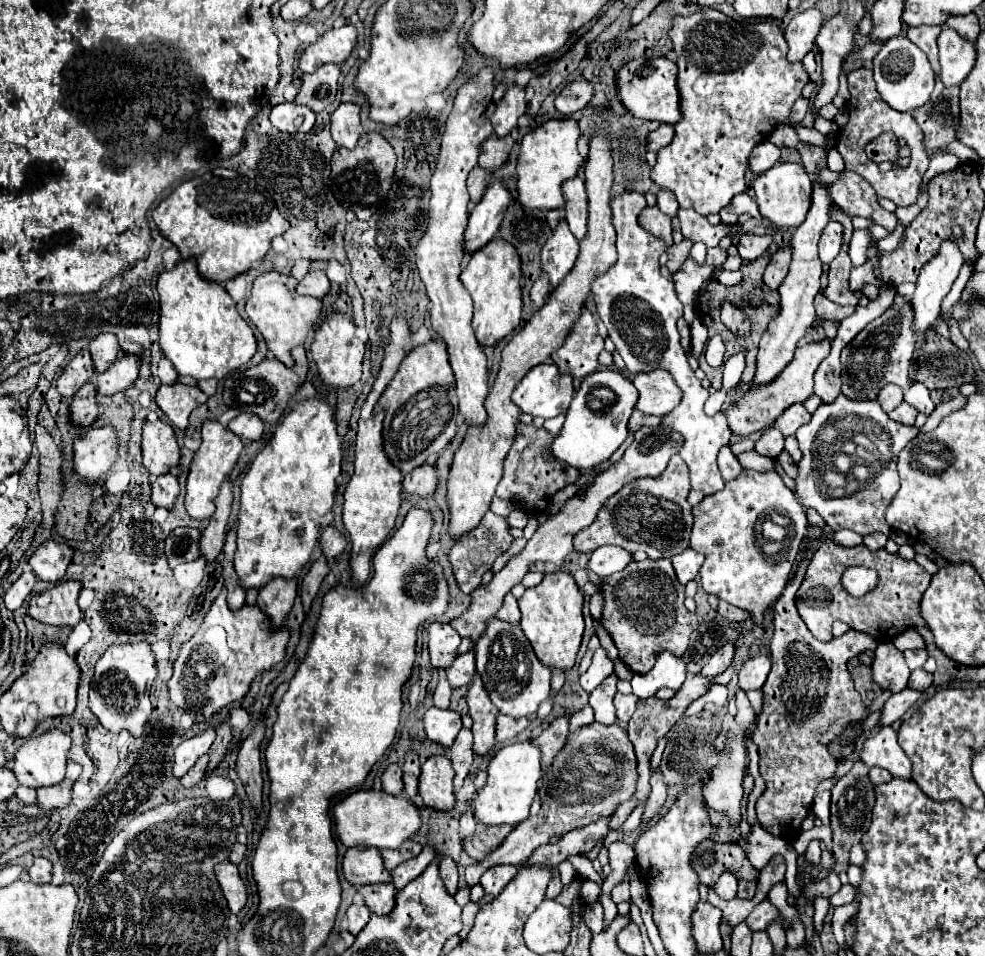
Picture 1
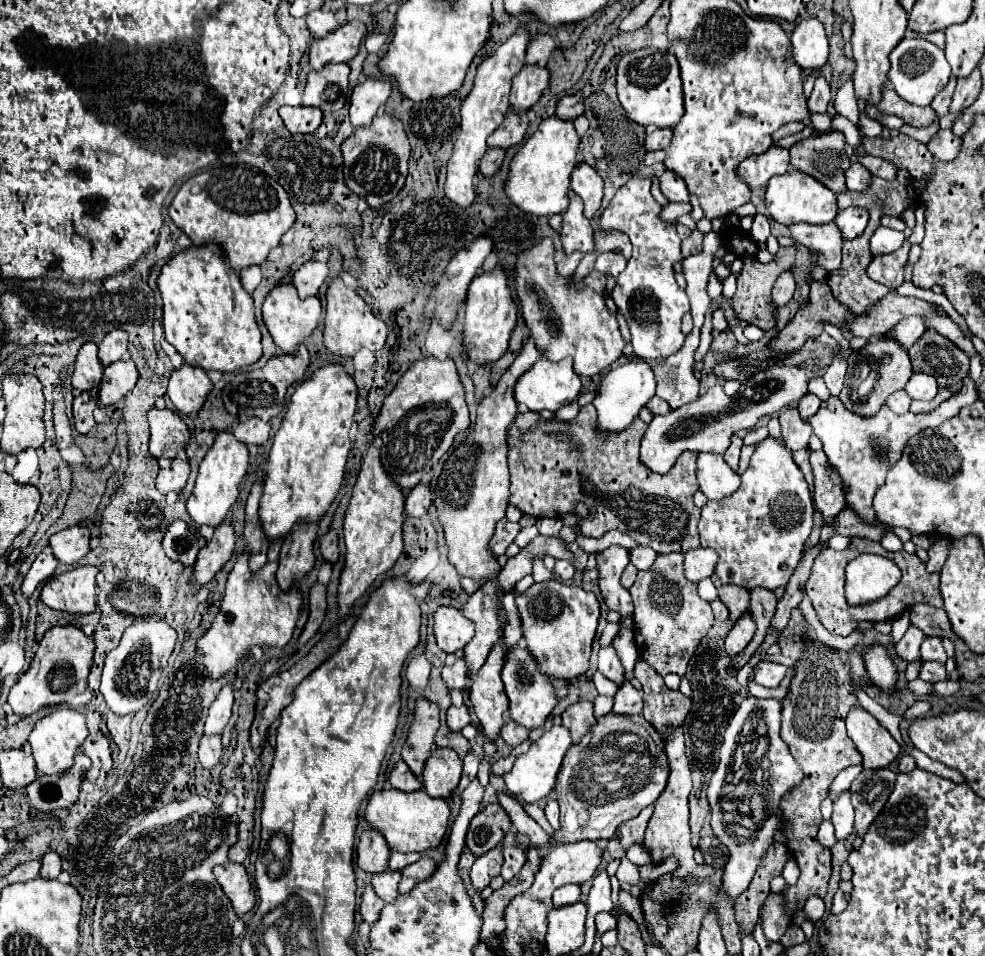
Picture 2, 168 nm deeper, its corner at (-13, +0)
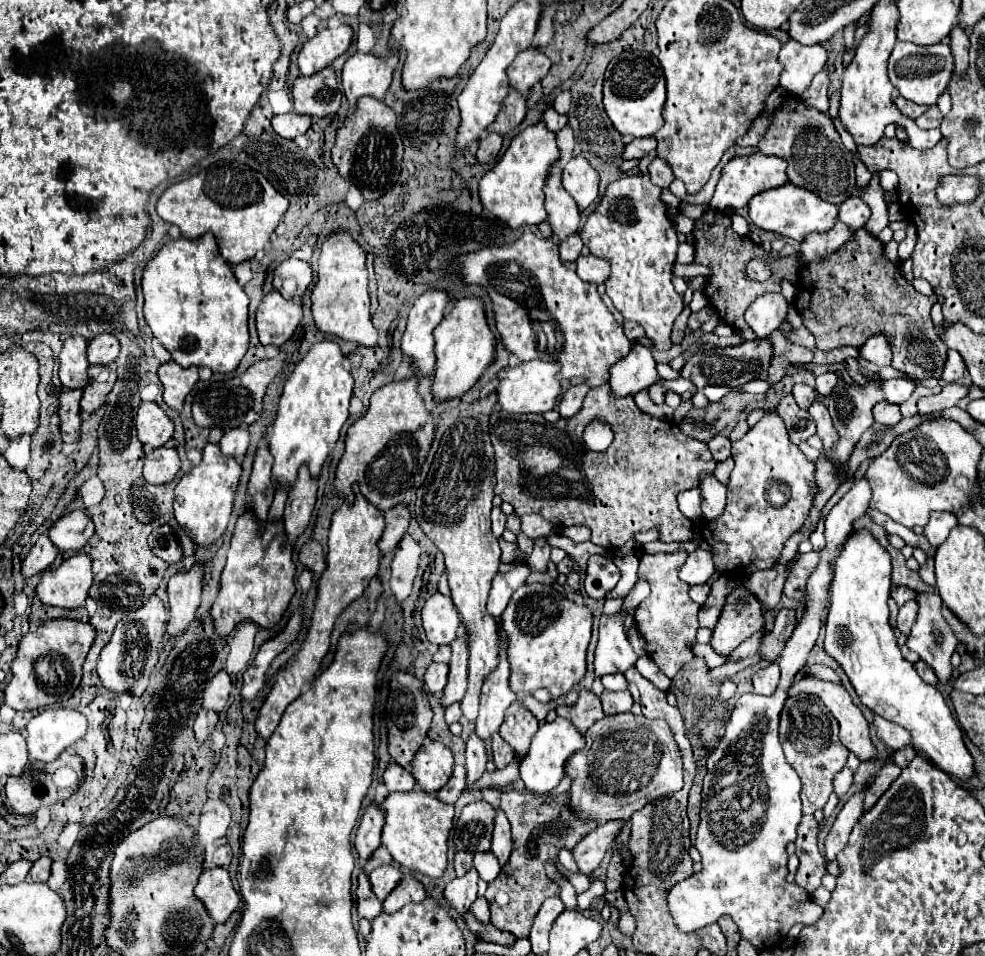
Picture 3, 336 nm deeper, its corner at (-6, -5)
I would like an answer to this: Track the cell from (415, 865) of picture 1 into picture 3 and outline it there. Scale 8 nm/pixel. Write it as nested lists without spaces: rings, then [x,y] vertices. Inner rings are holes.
[[[405,875],[399,885],[391,891],[391,895],[383,901],[383,911],[393,913],[407,903],[421,903],[425,899],[425,887],[415,877]]]

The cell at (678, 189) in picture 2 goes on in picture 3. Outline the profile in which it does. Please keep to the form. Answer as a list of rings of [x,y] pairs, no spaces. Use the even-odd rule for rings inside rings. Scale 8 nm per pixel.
[[[653,159],[653,163],[649,165],[649,175],[651,175],[651,181],[661,189],[667,189],[675,179],[671,167],[663,159]]]

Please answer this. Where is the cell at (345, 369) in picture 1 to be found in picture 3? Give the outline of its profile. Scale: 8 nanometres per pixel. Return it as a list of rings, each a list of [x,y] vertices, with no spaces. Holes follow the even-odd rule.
[[[349,233],[329,235],[321,245],[319,255],[319,281],[313,287],[313,319],[319,331],[327,335],[335,335],[343,341],[351,341],[359,347],[373,349],[377,347],[377,329],[371,323],[369,313],[369,293],[367,293],[367,269],[365,269],[365,253],[351,239]]]

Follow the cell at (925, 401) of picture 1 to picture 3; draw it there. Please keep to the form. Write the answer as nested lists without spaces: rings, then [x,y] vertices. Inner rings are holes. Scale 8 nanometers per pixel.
[[[897,377],[897,379],[889,379],[889,381],[883,381],[883,391],[885,391],[885,399],[889,403],[897,403],[901,405],[903,401],[907,401],[913,391],[917,389],[917,385],[909,379],[903,379],[903,377]]]

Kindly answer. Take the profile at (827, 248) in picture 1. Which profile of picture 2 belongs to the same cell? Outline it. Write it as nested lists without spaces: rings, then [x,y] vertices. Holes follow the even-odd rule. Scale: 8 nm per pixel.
[[[844,208],[838,212],[834,222],[842,230],[844,240],[856,238],[858,234],[864,232],[864,228],[868,224],[868,210],[866,208]]]

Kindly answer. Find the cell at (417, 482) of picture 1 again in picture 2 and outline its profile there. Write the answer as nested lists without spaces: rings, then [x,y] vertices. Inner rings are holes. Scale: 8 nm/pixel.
[[[418,484],[414,486],[412,490],[408,490],[406,494],[406,514],[412,516],[412,518],[422,518],[426,512],[428,512],[428,506],[432,504],[432,498],[430,498],[430,490],[426,484]]]

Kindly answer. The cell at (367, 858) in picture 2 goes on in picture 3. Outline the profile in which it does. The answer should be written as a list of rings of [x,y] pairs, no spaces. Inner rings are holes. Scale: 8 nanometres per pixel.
[[[375,805],[367,807],[361,821],[359,829],[355,835],[355,851],[359,853],[359,859],[365,863],[373,851],[381,845],[381,827],[383,827],[383,815],[381,811],[375,809]]]

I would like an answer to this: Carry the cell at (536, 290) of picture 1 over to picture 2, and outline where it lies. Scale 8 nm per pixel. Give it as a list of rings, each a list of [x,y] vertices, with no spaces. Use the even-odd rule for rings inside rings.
[[[562,249],[557,251],[555,261],[558,273],[561,276],[572,276],[582,258],[584,258],[584,254],[565,254]]]

